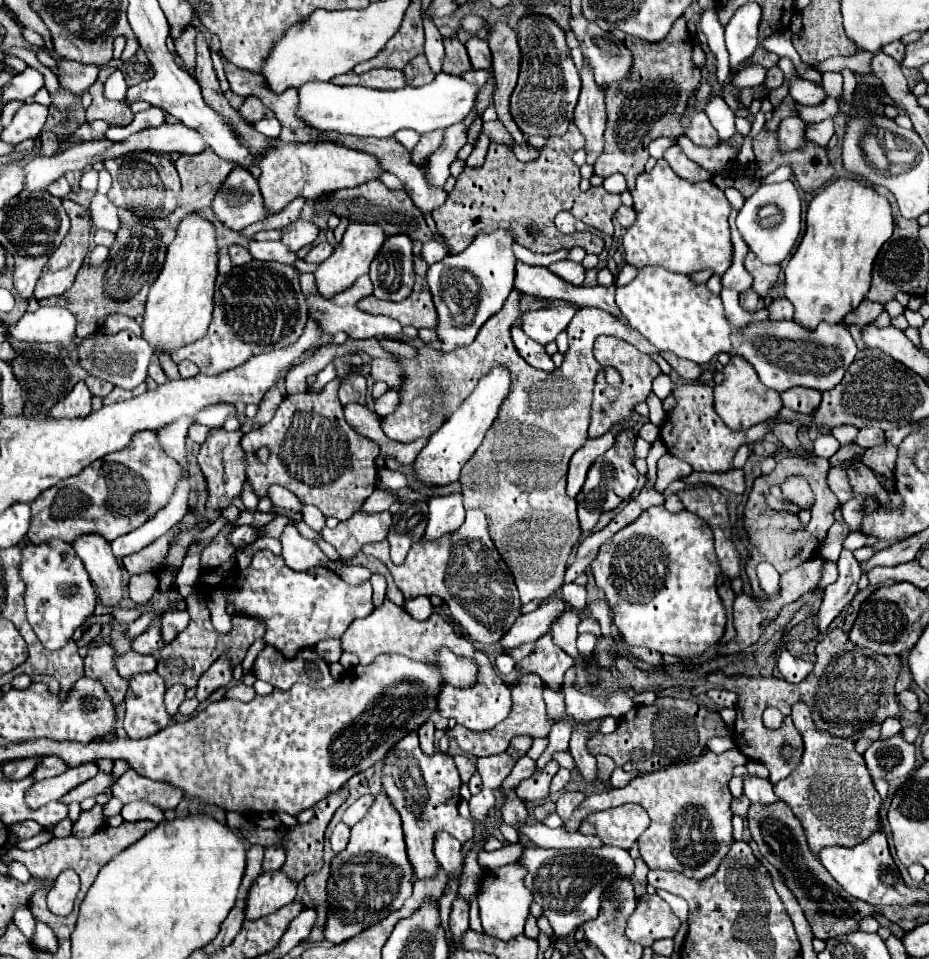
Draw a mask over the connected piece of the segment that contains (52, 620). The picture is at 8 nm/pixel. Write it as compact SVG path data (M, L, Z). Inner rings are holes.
M51 538L43 544L21 546L21 570L19 576L25 582L25 606L27 622L35 630L37 638L47 650L59 650L67 644L73 632L93 614L97 604L95 586L83 562L77 558L71 544Z

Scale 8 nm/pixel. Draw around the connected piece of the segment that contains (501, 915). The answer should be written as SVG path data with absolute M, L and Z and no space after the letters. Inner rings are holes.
M511 862L501 868L483 872L481 882L479 882L477 904L479 904L479 916L481 916L485 934L499 938L499 940L511 940L511 938L523 934L523 926L529 916L529 906L533 902L531 890L523 884L525 874L527 874L527 870L519 862Z

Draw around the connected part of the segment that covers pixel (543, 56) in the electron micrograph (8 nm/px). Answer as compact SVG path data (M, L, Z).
M527 16L519 22L519 46L523 52L519 82L511 94L511 116L519 130L529 136L563 136L573 120L579 98L579 72L569 56L565 32L543 16Z

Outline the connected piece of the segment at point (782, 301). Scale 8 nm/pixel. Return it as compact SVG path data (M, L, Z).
M779 298L779 300L773 300L769 306L769 318L771 320L793 320L793 306L787 298Z

